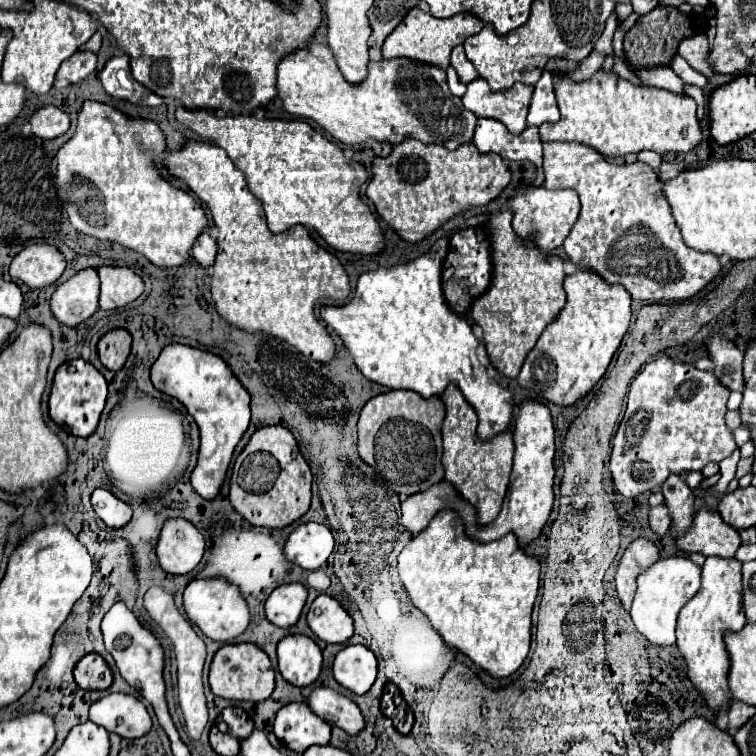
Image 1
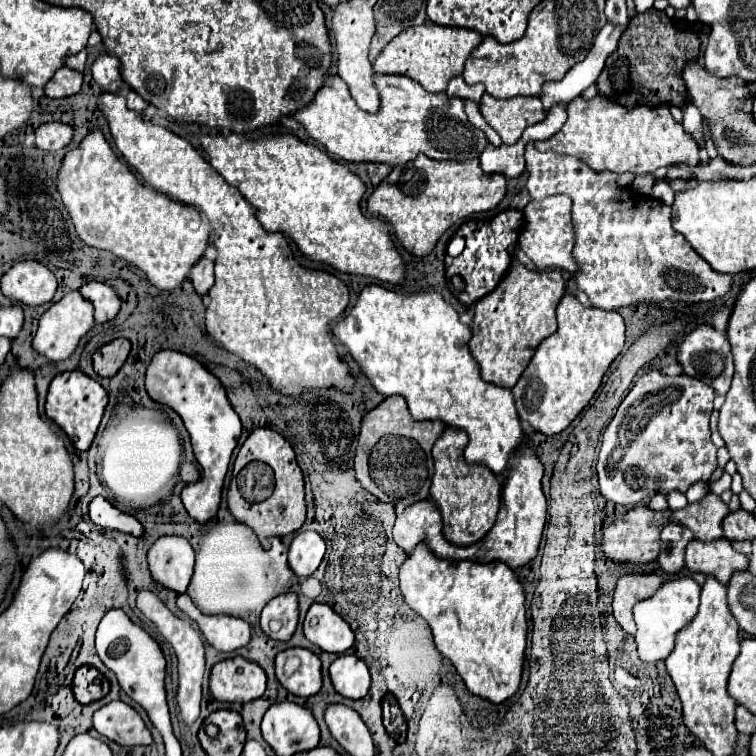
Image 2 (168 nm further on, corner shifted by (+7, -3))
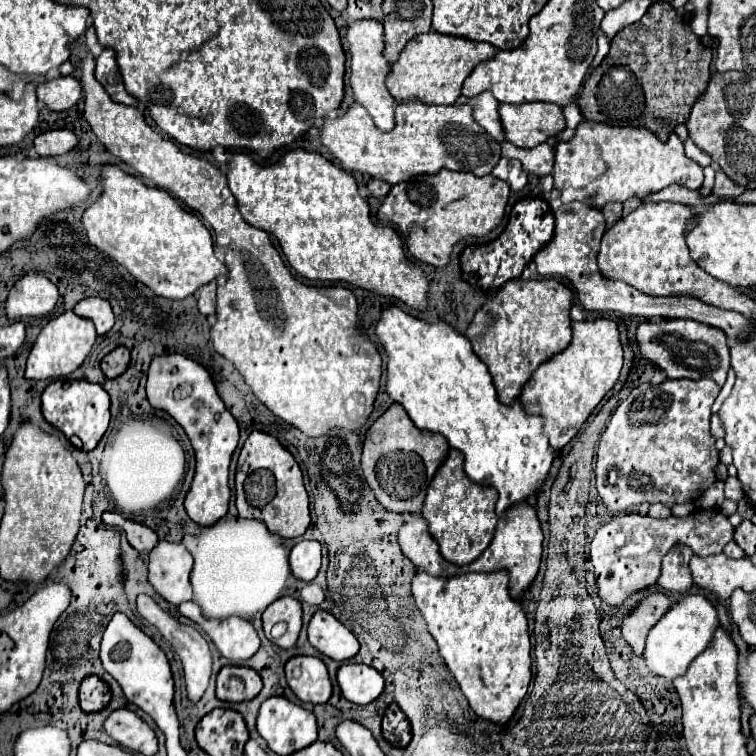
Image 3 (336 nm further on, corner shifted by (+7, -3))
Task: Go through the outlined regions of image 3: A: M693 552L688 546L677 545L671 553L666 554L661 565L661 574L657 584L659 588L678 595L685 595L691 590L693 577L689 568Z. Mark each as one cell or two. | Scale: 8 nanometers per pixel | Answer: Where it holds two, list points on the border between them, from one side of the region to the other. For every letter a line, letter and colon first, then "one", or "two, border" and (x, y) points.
A: one

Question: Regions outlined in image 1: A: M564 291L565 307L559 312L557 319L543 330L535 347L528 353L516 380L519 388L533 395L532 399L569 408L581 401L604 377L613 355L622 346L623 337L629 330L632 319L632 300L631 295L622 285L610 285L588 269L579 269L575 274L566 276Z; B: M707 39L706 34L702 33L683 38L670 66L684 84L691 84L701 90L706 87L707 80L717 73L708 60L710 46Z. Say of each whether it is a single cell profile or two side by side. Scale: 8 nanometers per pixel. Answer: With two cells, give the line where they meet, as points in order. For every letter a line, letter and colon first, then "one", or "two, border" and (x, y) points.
A: one
B: two, border (678, 52), (692, 66), (707, 79)

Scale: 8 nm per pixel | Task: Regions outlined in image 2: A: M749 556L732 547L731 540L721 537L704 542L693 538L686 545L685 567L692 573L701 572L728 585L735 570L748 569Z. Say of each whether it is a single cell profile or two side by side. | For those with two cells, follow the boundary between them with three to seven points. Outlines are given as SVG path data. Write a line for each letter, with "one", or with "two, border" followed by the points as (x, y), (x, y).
A: one

